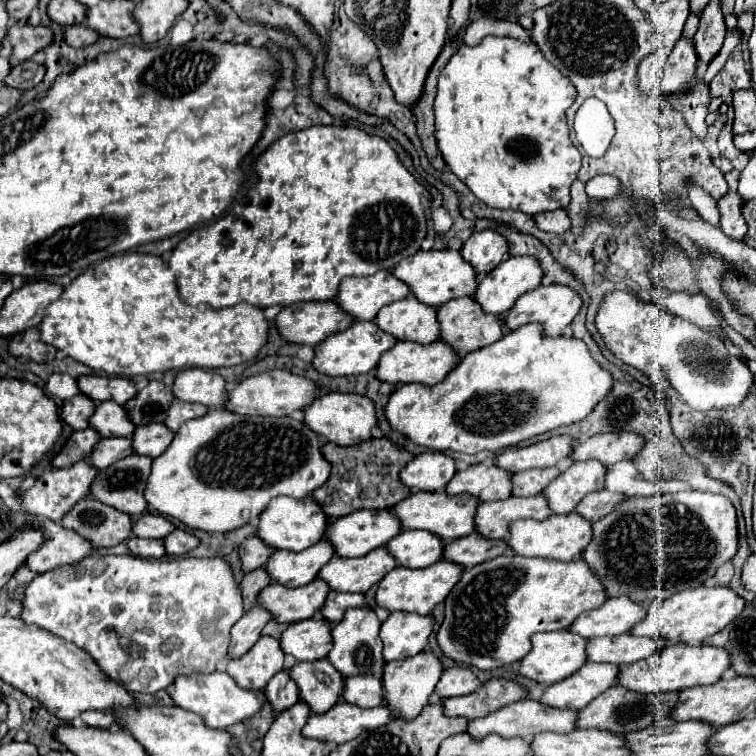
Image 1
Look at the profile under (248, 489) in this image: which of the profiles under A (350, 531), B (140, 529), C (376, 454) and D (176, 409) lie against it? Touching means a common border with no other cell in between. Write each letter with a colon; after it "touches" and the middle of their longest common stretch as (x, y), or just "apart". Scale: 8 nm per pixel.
A: apart
B: touches (158, 512)
C: touches (328, 464)
D: touches (190, 419)

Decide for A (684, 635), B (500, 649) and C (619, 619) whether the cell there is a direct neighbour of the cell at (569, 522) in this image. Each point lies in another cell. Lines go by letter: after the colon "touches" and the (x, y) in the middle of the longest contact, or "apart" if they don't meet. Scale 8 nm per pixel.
A: apart
B: touches (542, 557)
C: apart

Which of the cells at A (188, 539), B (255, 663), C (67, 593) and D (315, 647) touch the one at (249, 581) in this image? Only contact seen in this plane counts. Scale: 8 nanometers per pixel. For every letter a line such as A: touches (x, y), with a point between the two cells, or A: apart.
A: apart
B: apart
C: touches (241, 597)
D: apart

